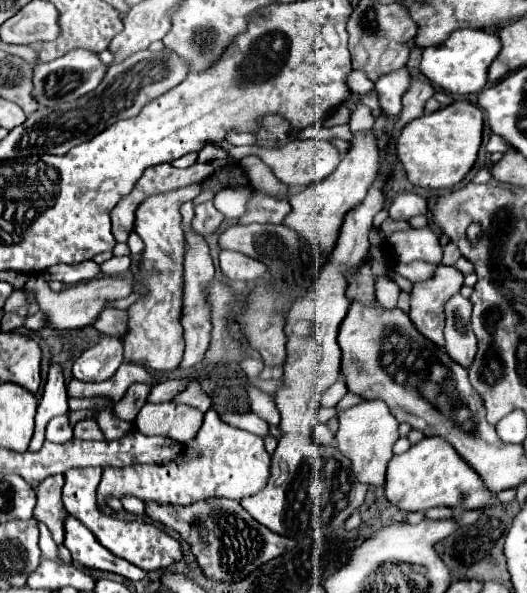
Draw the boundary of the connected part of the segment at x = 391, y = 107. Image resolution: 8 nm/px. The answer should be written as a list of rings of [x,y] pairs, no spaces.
[[[403,67],[403,71],[391,71],[391,75],[381,75],[375,83],[375,89],[379,93],[381,109],[389,115],[389,119],[397,119],[401,111],[401,97],[405,95],[407,87],[411,83],[409,69]]]

